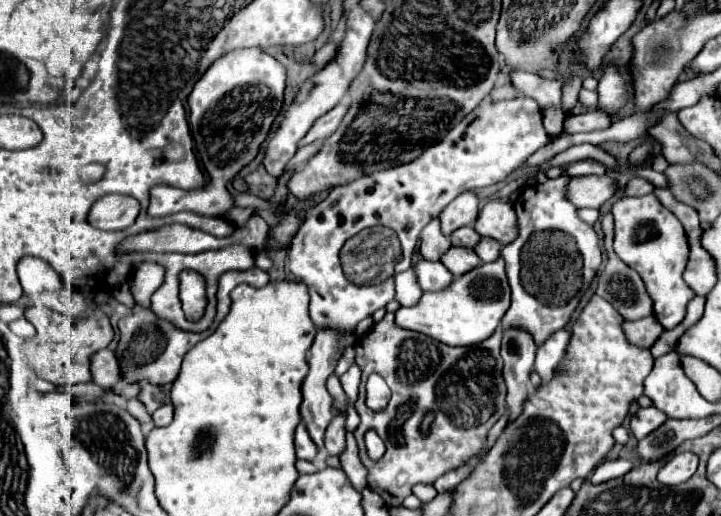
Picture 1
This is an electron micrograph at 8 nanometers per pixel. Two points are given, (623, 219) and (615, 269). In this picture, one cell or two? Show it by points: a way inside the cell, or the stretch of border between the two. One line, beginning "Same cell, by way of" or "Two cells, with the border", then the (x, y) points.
Two cells, with the border (610, 210), (613, 216), (614, 252), (617, 253), (619, 259), (622, 259), (622, 262), (633, 268), (644, 281), (646, 290), (653, 302), (653, 315)

